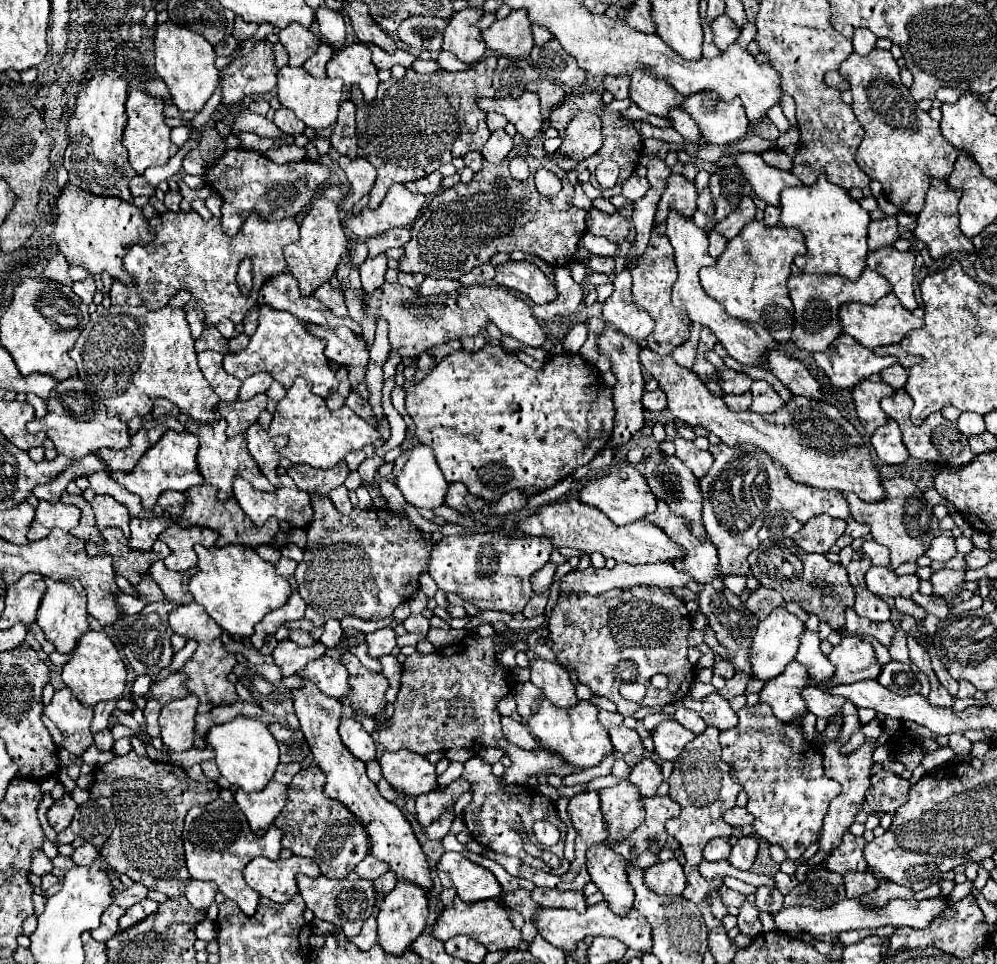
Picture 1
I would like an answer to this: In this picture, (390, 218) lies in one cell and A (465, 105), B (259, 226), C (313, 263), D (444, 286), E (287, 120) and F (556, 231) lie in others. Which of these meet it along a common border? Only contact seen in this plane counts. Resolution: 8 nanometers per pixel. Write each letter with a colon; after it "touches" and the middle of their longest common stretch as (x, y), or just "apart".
A: touches (385, 195)
B: apart
C: touches (345, 229)
D: apart
E: apart
F: touches (418, 215)

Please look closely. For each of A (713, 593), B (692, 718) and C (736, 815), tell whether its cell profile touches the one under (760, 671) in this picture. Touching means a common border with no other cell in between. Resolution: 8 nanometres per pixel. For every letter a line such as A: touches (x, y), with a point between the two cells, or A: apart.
A: touches (749, 648)
B: apart
C: apart

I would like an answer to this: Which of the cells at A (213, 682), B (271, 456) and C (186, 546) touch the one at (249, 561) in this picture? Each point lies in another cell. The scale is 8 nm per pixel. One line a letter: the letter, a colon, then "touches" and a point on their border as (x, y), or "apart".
A: touches (209, 615)
B: apart
C: touches (195, 551)

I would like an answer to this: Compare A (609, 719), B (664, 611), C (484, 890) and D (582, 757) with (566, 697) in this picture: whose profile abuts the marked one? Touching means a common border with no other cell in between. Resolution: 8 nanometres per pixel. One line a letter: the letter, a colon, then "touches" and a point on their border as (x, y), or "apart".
A: apart
B: touches (564, 666)
C: apart
D: touches (559, 706)

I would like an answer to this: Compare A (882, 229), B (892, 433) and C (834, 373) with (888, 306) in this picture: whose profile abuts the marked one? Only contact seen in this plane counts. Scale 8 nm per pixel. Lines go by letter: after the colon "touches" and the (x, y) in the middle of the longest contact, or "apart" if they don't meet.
A: apart
B: apart
C: touches (857, 340)

